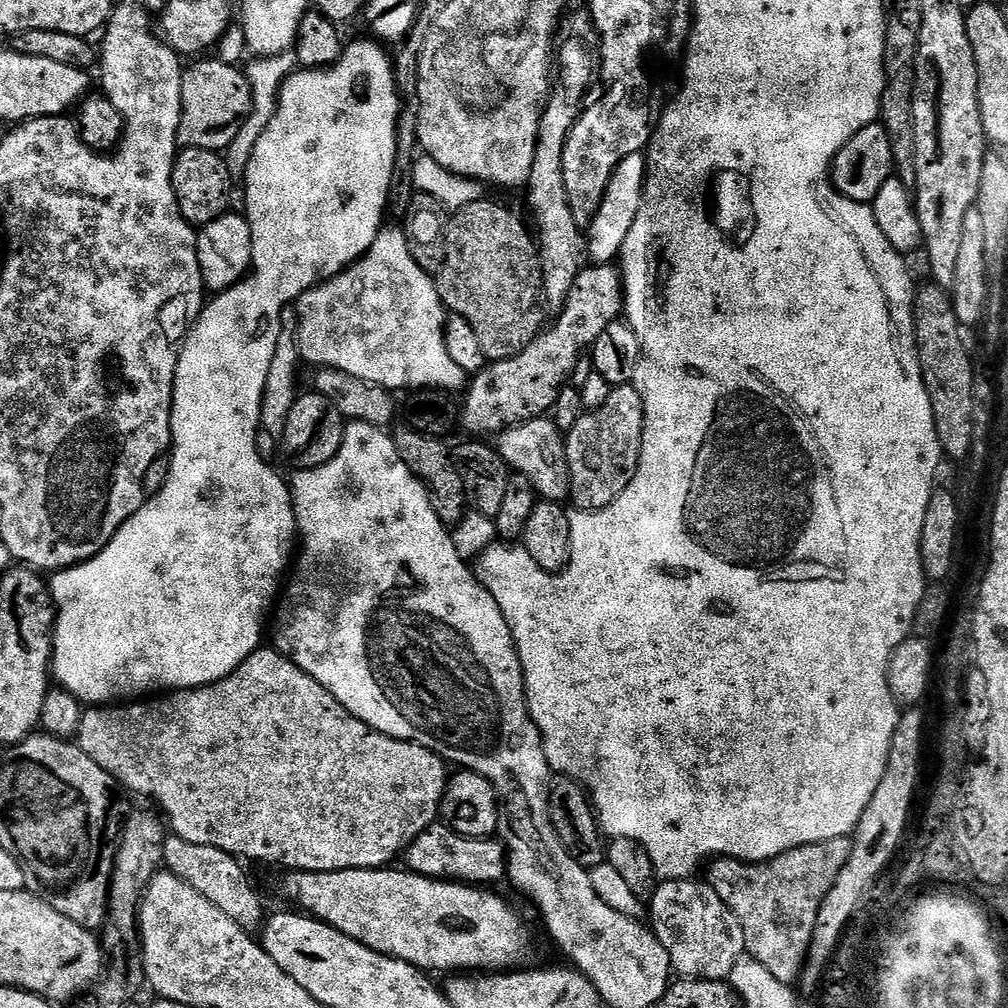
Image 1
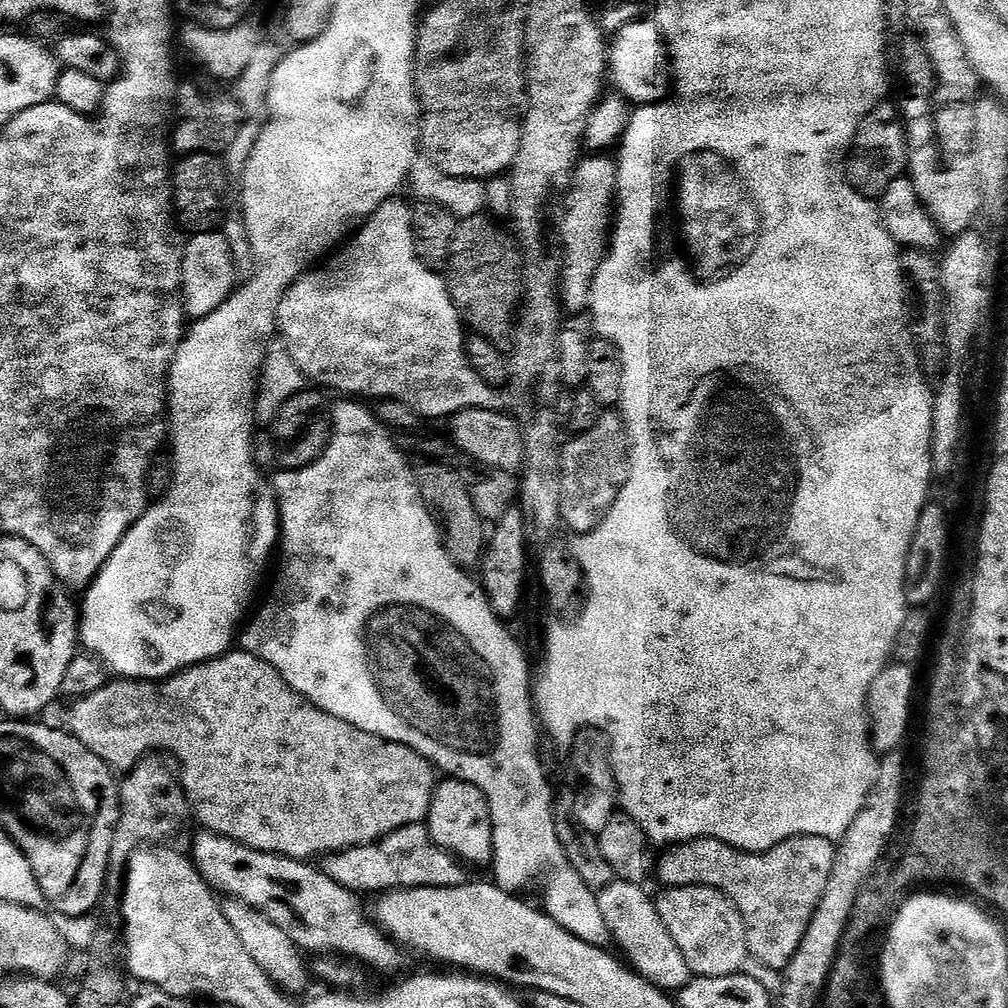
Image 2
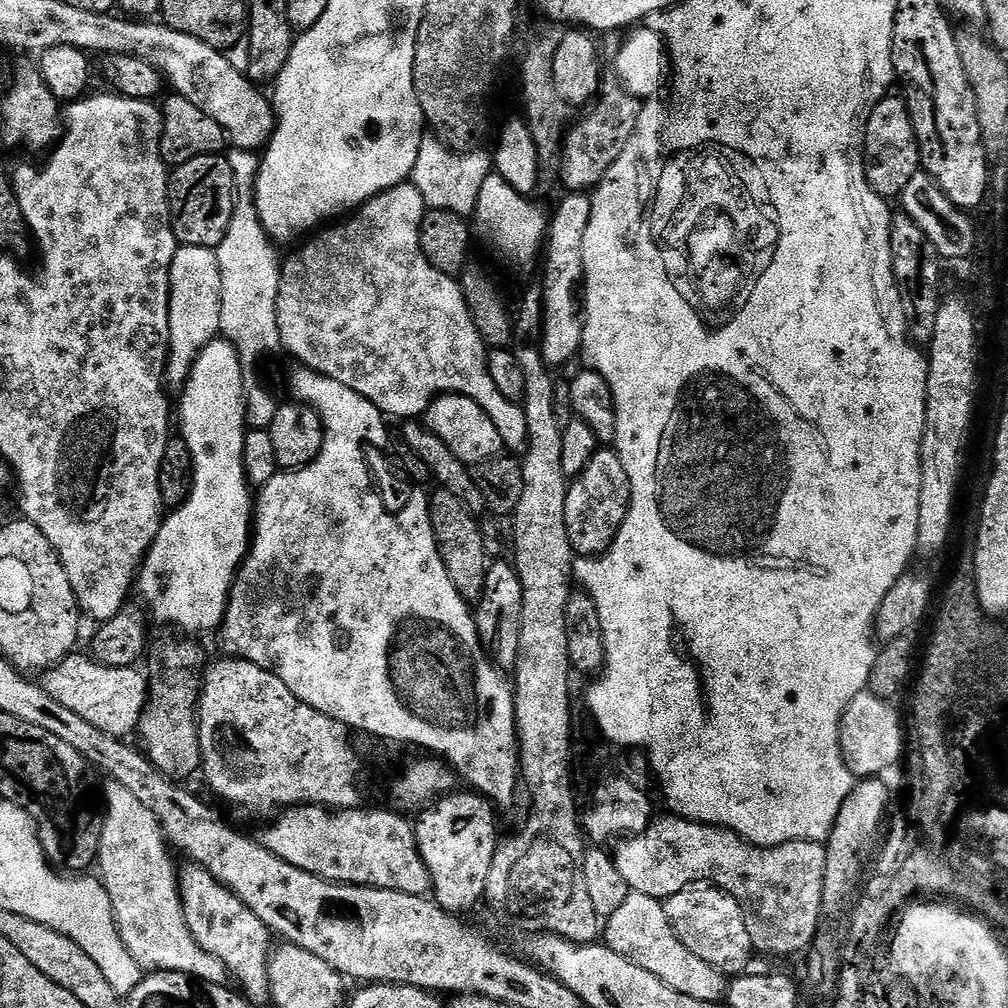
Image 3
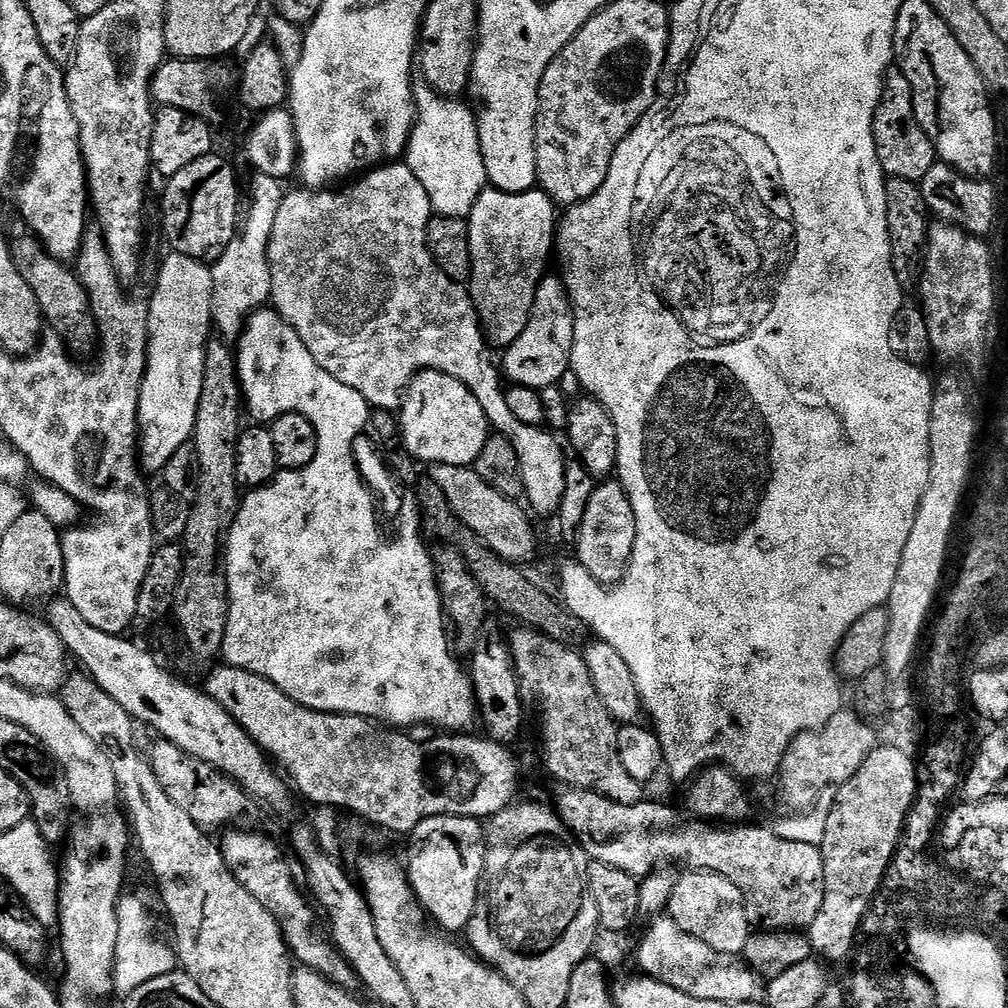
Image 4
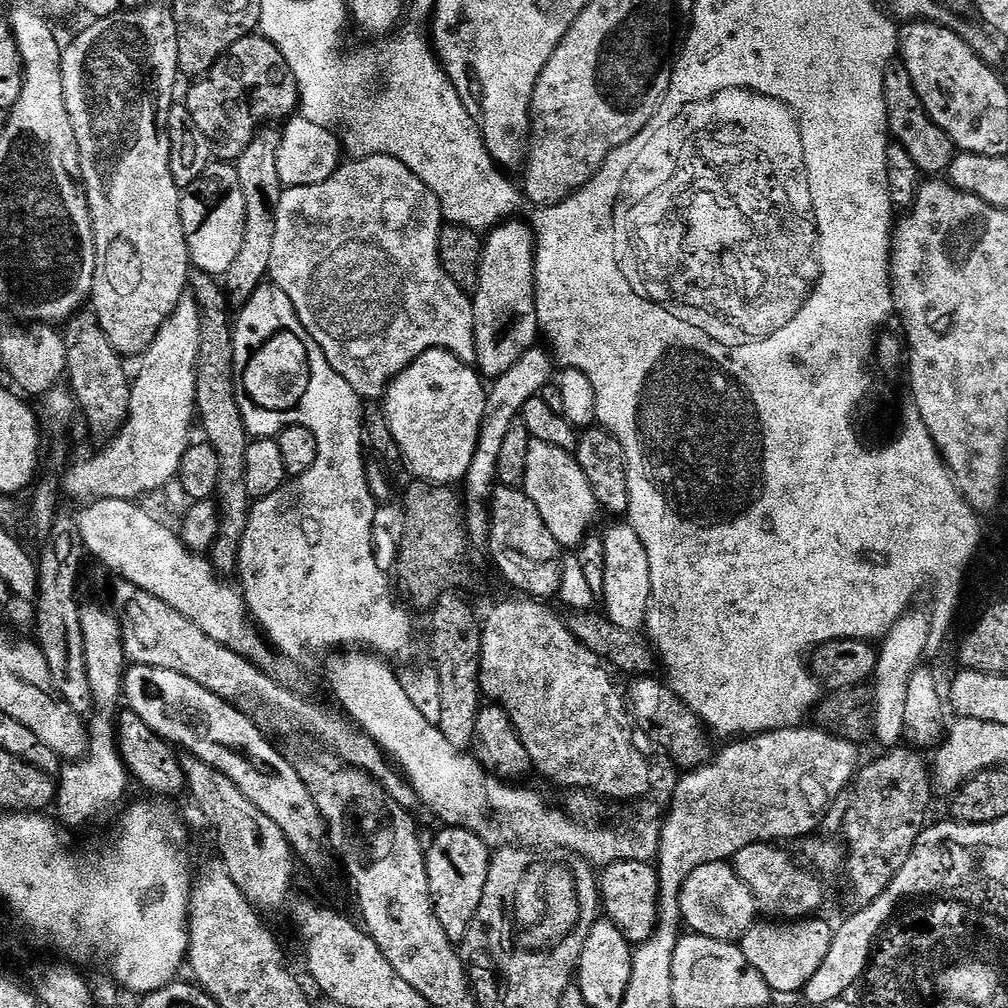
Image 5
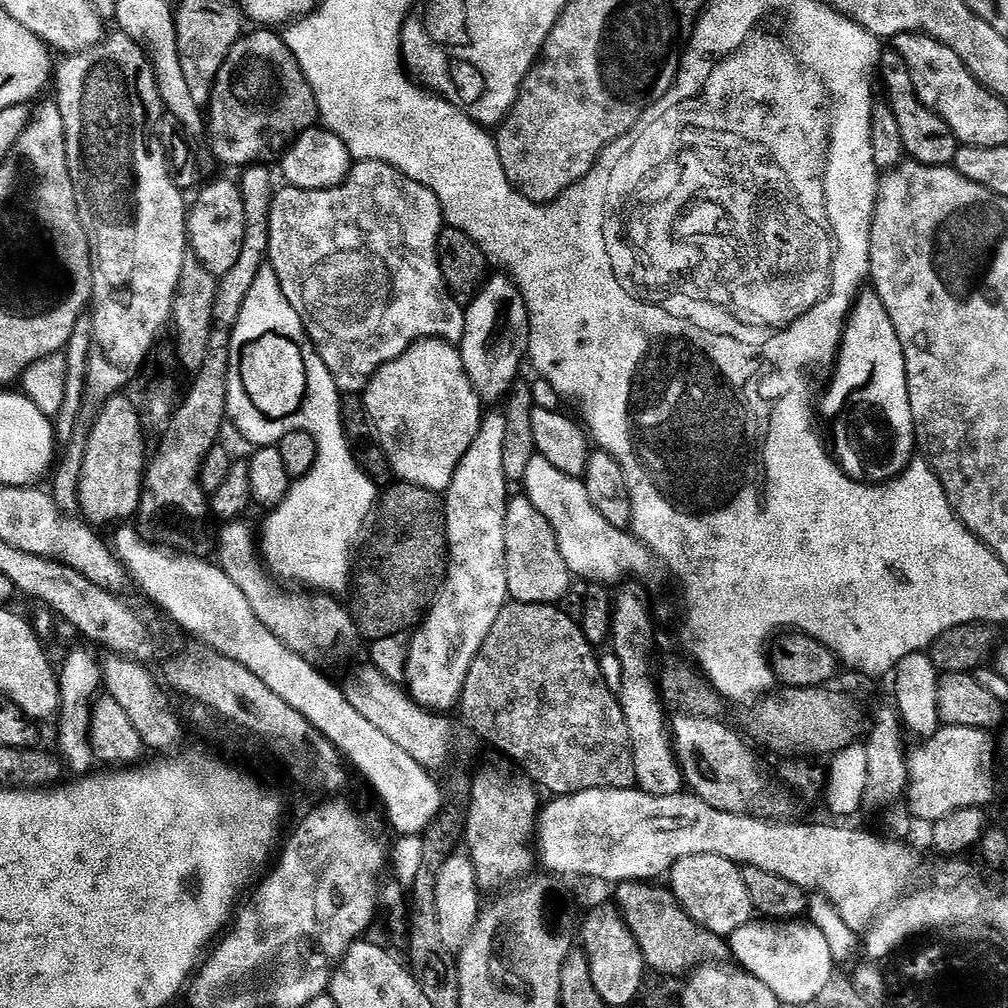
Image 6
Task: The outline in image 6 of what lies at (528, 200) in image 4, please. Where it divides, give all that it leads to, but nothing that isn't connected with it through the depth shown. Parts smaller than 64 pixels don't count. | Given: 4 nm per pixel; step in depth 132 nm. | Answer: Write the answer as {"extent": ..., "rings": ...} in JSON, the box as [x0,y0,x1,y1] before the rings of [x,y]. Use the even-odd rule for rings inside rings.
{"extent":[458,274,528,406],"rings":[[[496,274],[485,279],[484,287],[480,289],[472,303],[467,305],[464,313],[464,337],[458,346],[460,357],[464,363],[466,374],[474,386],[474,390],[480,395],[481,401],[488,406],[496,406],[508,395],[512,385],[521,375],[520,363],[525,363],[528,351],[528,311],[516,285],[504,274]]]}

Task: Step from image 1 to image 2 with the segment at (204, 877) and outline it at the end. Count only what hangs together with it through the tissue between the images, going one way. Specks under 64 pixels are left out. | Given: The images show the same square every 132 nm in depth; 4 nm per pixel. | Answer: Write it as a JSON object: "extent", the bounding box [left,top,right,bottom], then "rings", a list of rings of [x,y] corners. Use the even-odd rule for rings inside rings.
{"extent":[220,899,310,994],"rings":[[[225,899],[221,903],[220,909],[226,922],[230,922],[230,926],[234,926],[234,934],[238,934],[242,946],[246,946],[246,954],[250,954],[250,958],[254,958],[254,962],[258,962],[258,966],[262,966],[264,973],[283,992],[297,994],[296,992],[307,990],[310,964],[304,961],[305,953],[297,948],[296,943],[286,934],[286,930],[282,930],[282,926],[274,926],[274,922],[270,922],[270,918],[266,918],[266,914],[254,910],[241,900]]]}

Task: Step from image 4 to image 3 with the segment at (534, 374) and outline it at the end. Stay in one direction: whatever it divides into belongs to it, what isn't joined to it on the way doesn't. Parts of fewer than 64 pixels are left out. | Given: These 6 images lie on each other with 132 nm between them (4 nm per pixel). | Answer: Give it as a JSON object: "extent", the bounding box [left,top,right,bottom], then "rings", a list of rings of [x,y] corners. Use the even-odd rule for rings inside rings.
{"extent":[540,192,591,366],"rings":[[[574,192],[553,211],[546,237],[546,255],[543,257],[544,326],[540,334],[540,353],[550,366],[568,364],[581,355],[584,347],[584,263],[582,242],[590,222],[591,195]]]}

